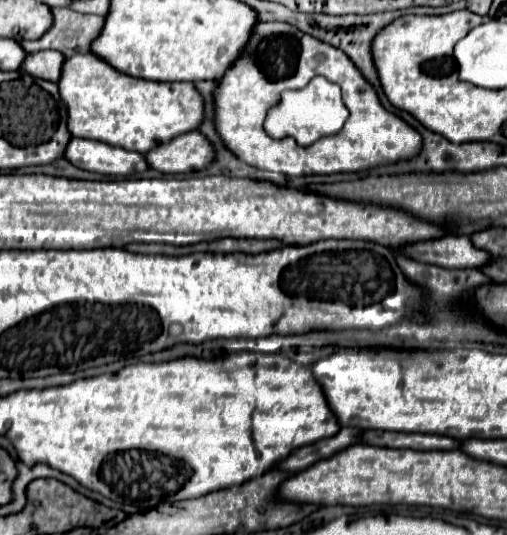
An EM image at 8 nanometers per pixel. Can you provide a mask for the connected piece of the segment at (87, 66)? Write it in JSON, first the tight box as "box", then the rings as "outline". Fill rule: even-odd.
{"box":[58,53,204,153],"outline":[[[94,53],[74,55],[66,59],[58,87],[60,97],[64,99],[64,103],[68,103],[68,125],[72,127],[74,137],[104,141],[108,145],[116,145],[128,151],[148,153],[162,143],[170,143],[178,135],[198,129],[204,121],[204,97],[200,95],[194,83],[160,83],[128,77],[126,73],[120,73],[118,69],[110,67],[104,59]]]}

